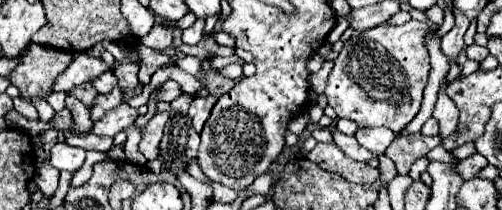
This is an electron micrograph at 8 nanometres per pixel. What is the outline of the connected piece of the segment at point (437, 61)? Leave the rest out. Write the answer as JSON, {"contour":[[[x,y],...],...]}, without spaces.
{"contour":[[[437,34],[431,36],[429,44],[427,44],[427,50],[431,54],[431,74],[429,74],[429,82],[427,82],[427,88],[425,88],[425,98],[423,98],[423,104],[421,104],[421,110],[419,114],[413,118],[411,126],[407,126],[407,130],[403,130],[403,136],[407,134],[415,134],[421,130],[421,126],[433,116],[433,108],[435,108],[435,102],[437,102],[437,94],[441,90],[441,84],[449,72],[449,60],[443,56],[441,48],[439,48],[439,38]]]}

